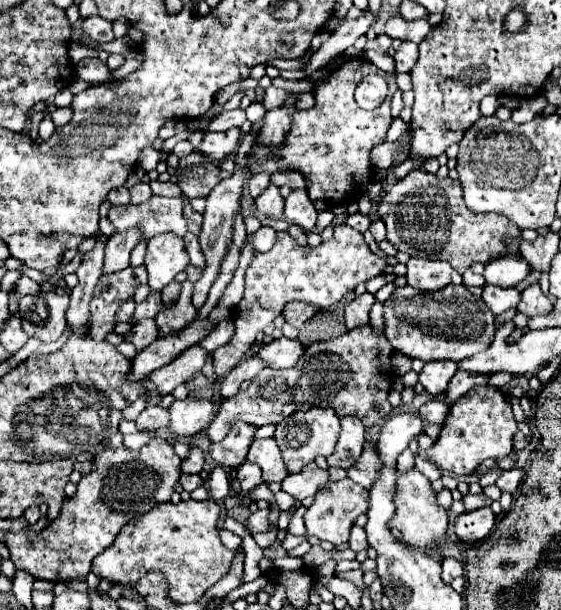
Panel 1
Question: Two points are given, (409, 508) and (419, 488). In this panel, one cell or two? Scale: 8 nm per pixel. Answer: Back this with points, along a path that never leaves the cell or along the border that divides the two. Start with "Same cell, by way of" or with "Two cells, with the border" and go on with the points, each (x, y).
Same cell, by way of (420, 500)

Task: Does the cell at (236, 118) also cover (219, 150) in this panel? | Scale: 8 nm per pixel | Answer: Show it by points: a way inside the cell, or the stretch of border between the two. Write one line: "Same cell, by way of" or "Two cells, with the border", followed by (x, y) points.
Two cells, with the border (206, 132), (223, 132), (228, 131), (232, 128), (240, 128)

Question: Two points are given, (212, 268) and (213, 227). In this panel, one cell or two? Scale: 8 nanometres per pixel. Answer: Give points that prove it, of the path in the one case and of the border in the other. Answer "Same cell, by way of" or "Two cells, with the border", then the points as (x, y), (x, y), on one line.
Same cell, by way of (218, 247)

